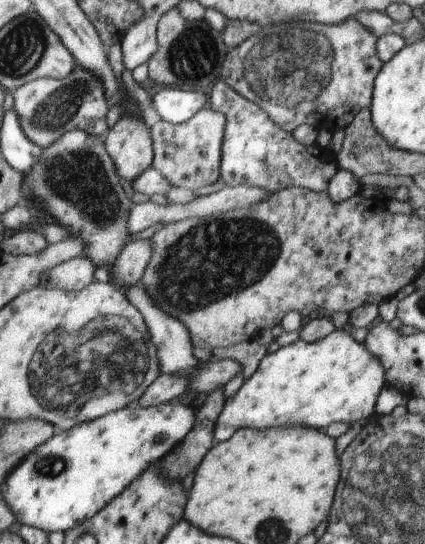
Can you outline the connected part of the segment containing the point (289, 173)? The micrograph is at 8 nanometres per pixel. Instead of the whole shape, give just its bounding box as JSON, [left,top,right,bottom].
[208,79,338,193]

